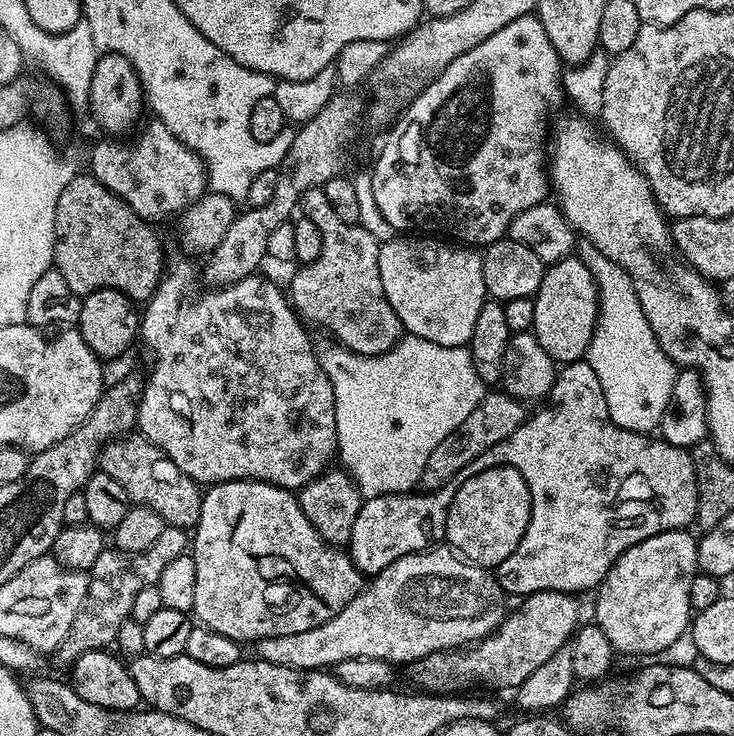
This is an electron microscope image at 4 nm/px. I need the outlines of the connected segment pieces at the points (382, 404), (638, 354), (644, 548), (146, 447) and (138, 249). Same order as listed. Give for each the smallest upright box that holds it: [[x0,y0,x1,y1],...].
[[318,335,486,498],[578,242,677,433],[594,528,698,658],[98,434,202,529],[54,174,166,302]]

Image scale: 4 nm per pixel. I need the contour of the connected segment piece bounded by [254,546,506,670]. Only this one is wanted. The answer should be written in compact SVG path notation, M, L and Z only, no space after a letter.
M448 546L440 547L390 562L334 618L302 634L260 639L255 655L292 669L328 670L350 658L382 658L393 666L408 666L426 654L475 645L504 620L506 593L489 569L468 563Z

